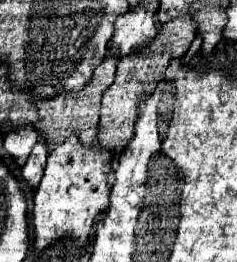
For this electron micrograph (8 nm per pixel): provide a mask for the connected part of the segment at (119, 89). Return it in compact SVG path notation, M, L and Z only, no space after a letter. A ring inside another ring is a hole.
M175 18L173 22L163 24L161 32L155 36L155 40L147 48L119 60L115 82L103 94L101 122L99 122L99 136L97 136L101 150L113 150L113 154L117 154L129 146L135 134L135 122L139 118L139 110L137 110L139 100L149 96L157 88L157 84L165 78L165 70L173 58L181 60L185 56L193 38L195 38L193 18Z

